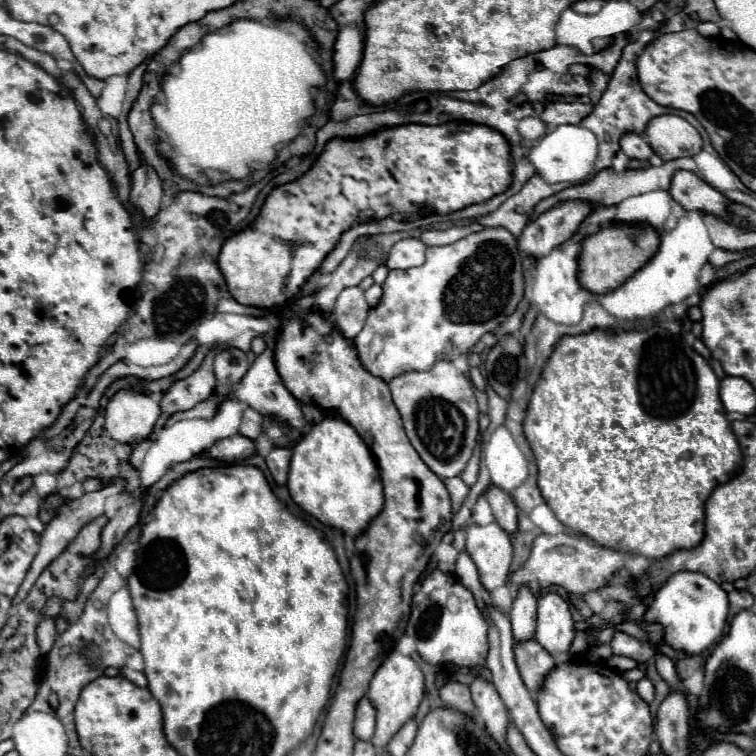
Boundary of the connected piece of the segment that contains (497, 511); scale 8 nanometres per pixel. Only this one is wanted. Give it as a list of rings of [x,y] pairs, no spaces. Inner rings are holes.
[[[490,486],[486,490],[486,500],[490,502],[490,508],[492,508],[496,522],[508,534],[512,534],[516,530],[516,524],[518,524],[518,512],[516,512],[516,504],[514,504],[512,496],[506,494],[504,490],[496,488],[496,486]]]

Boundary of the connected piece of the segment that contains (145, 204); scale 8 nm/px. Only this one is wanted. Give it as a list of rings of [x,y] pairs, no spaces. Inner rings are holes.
[[[142,164],[142,166],[138,166],[132,172],[130,202],[144,212],[146,220],[154,218],[156,212],[160,210],[160,202],[162,202],[162,180],[158,178],[158,174],[156,174],[156,170],[152,166]]]

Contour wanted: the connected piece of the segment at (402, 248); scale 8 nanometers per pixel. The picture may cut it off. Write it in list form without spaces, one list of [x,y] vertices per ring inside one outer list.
[[[406,238],[396,242],[390,248],[386,266],[390,270],[394,268],[414,268],[424,264],[424,252],[426,252],[426,244],[422,244],[418,238]]]

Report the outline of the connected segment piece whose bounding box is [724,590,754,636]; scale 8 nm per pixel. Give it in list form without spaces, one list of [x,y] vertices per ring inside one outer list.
[[[734,590],[734,592],[728,594],[728,599],[729,615],[724,629],[724,636],[728,634],[733,617],[738,614],[740,610],[746,610],[746,608],[750,608],[750,606],[754,604],[754,596],[752,596],[748,590]]]

